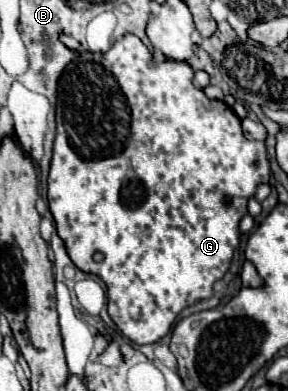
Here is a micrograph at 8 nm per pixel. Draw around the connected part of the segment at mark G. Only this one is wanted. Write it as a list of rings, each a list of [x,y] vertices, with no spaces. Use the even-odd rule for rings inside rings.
[[[126,34],[120,40],[112,44],[112,48],[104,54],[94,52],[82,52],[78,54],[62,72],[60,84],[58,84],[58,102],[56,102],[56,140],[54,140],[54,152],[50,162],[50,174],[48,174],[48,206],[56,222],[58,236],[66,242],[68,254],[72,262],[86,274],[96,274],[104,280],[108,288],[108,314],[112,322],[118,326],[124,338],[132,340],[134,344],[156,344],[160,342],[170,330],[176,320],[176,316],[196,300],[204,300],[212,296],[212,286],[216,280],[224,276],[224,272],[230,268],[232,254],[240,244],[240,232],[238,222],[248,212],[246,204],[248,198],[254,196],[256,188],[260,184],[266,184],[270,180],[270,162],[264,142],[250,142],[242,134],[240,118],[234,114],[234,110],[220,102],[210,100],[200,88],[192,84],[194,70],[188,62],[178,60],[164,60],[154,62],[152,52],[142,44],[140,38],[134,34]],[[102,252],[104,260],[94,262],[92,254]]]

